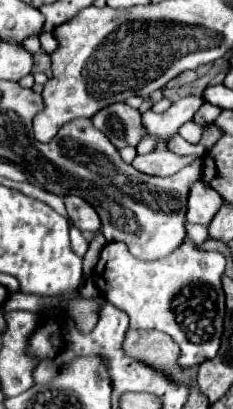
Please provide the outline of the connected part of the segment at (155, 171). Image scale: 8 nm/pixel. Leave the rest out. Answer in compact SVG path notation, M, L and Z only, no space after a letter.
M158 144L158 148L152 154L136 156L134 168L148 176L166 178L166 176L174 176L178 170L182 170L190 162L192 162L192 156L176 156L166 148L166 144Z

